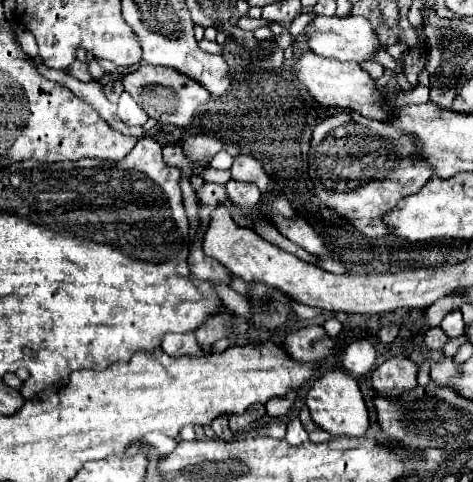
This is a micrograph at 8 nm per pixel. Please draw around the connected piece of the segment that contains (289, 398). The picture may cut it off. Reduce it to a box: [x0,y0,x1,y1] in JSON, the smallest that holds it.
[265,390,297,418]

